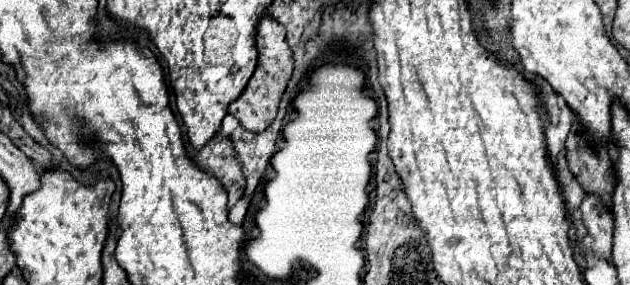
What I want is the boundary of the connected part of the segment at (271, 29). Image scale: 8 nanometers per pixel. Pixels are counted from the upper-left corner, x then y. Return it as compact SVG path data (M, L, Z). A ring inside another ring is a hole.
M264 16L258 24L256 46L258 46L258 66L256 66L246 90L240 94L240 98L236 98L228 106L228 112L232 116L236 116L240 120L240 124L250 132L262 132L272 124L272 120L276 118L276 112L278 112L280 98L282 98L286 84L292 76L292 70L294 70L292 50L286 42L286 30L282 24L278 24L270 16Z

